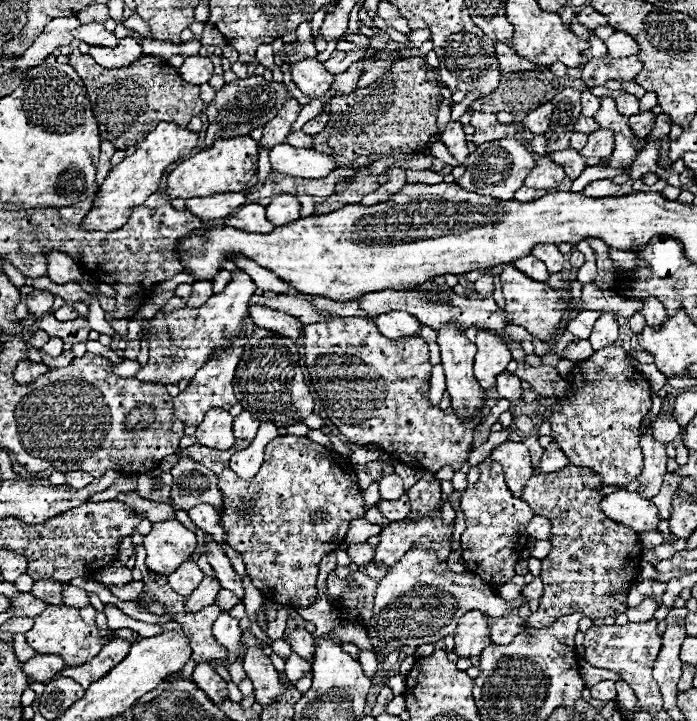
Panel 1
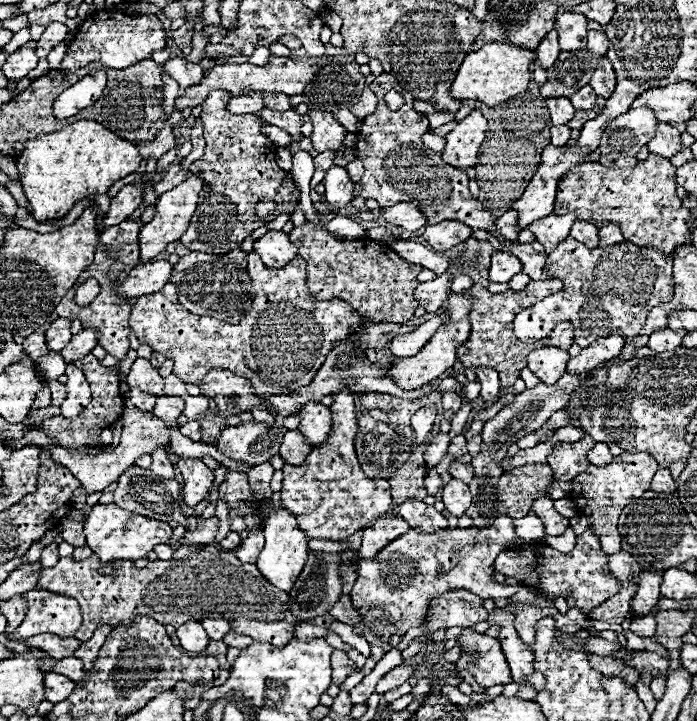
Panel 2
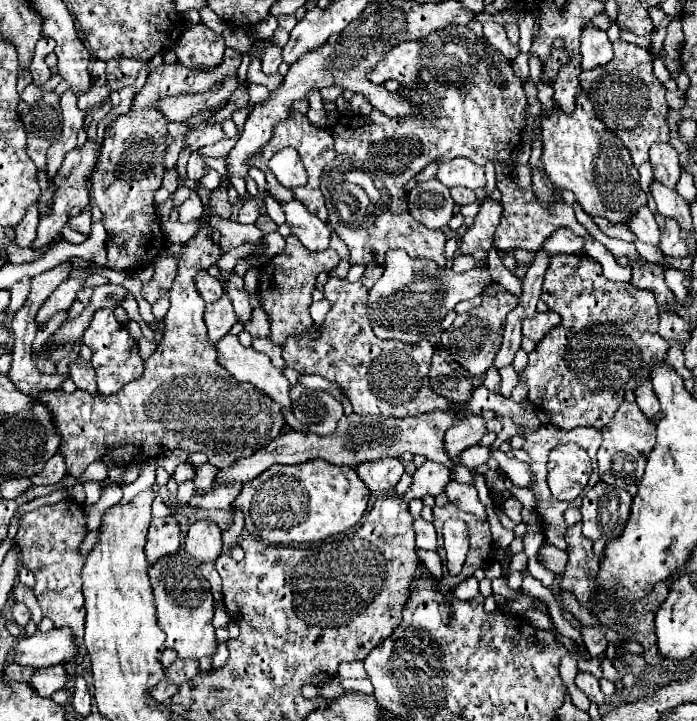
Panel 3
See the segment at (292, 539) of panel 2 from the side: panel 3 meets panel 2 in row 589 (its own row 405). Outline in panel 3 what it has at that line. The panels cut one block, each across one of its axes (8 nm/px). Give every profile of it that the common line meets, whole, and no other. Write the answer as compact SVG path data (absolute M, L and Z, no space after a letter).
M224 336L222 340L216 342L216 350L218 350L218 360L220 364L236 378L236 380L244 380L250 382L252 386L256 386L260 392L264 392L268 398L272 398L284 412L284 420L294 418L292 412L292 400L290 400L290 382L286 380L286 376L282 374L282 370L278 370L270 358L262 352L256 352L254 348L244 348L236 336Z

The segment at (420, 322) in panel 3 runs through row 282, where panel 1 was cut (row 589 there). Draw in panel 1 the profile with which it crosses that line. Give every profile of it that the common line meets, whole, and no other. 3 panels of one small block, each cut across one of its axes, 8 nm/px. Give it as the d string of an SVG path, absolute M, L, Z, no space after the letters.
M412 548L412 550L408 550L408 554L404 554L404 558L400 558L400 562L396 562L396 566L392 566L388 570L388 574L376 586L374 612L372 612L372 620L370 620L370 626L368 626L368 638L378 652L382 648L386 652L398 652L402 648L418 648L422 644L438 642L438 640L454 634L460 616L466 614L468 610L480 610L480 612L492 614L496 618L496 616L504 616L506 612L512 612L514 608L520 608L524 602L526 602L526 598L522 594L512 602L504 602L500 596L492 594L490 586L484 584L478 576L454 574L448 568L446 560L436 558L434 550Z

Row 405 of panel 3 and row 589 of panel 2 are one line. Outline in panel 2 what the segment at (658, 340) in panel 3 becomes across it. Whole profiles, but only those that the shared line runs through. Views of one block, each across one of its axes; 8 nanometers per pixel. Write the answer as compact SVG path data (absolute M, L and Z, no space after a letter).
M590 528L576 538L576 546L568 554L562 554L544 542L530 542L518 550L500 552L494 562L494 570L516 578L522 586L528 586L540 594L566 598L570 608L576 606L584 614L590 614L596 606L602 606L616 594L616 590L620 590L620 580L614 578L608 568L608 554L602 552L600 540Z

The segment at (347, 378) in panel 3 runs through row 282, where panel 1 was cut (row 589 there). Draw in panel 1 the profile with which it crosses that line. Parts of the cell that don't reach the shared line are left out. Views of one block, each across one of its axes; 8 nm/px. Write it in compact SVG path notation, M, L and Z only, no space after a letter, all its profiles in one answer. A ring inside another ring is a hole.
M368 562L368 566L358 566L358 570L348 578L328 574L326 596L330 604L340 612L342 620L348 624L368 626L372 617L374 590L386 572L388 566L380 566L380 562ZM350 580L356 582L356 588L350 588Z

